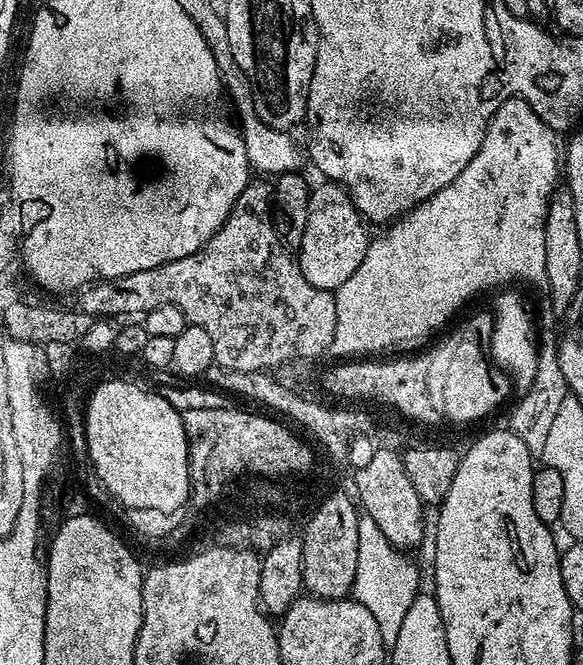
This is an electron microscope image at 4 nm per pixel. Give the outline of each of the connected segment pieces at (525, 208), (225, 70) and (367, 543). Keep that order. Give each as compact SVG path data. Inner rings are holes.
M517 98L502 102L502 106L498 106L498 110L492 116L491 122L488 123L486 134L478 146L478 154L474 154L474 158L470 162L466 162L466 170L462 170L462 174L458 174L458 178L454 178L454 182L450 182L442 190L438 190L438 194L434 194L428 200L423 200L421 204L417 204L416 207L405 212L399 220L394 220L387 225L381 231L384 233L377 240L375 237L369 243L366 258L362 258L362 266L358 266L358 270L354 270L354 274L350 274L350 278L346 278L346 282L342 282L342 286L336 289L334 295L338 322L334 326L334 338L330 349L331 355L336 355L336 358L364 358L369 354L380 354L376 352L382 351L383 348L416 350L421 347L419 344L427 338L428 332L442 327L444 320L450 319L452 312L458 311L460 304L467 302L468 296L476 296L479 292L486 291L487 288L496 290L501 286L516 286L519 280L524 284L533 284L534 287L543 289L548 282L546 278L544 219L548 209L548 199L552 197L552 193L558 187L556 175L559 172L561 175L562 172L562 152L561 149L560 152L556 149L556 144L552 139L554 139L552 129L544 127L542 118L538 118L534 114L534 110L525 100Z
M226 50L221 51L216 58L216 65L220 71L220 79L224 81L227 99L238 117L240 137L246 146L246 158L248 167L253 173L263 174L268 178L281 176L284 172L300 172L303 169L306 152L303 147L296 145L293 133L288 130L274 130L274 126L266 126L262 118L258 118L258 110L254 106L254 94L250 78L246 78L246 70L238 66L234 54ZM265 172L265 173L264 173Z
M361 515L358 522L358 574L354 574L354 586L351 595L370 614L374 614L374 622L378 622L378 630L382 634L385 645L390 646L398 638L398 629L402 626L402 618L406 618L406 610L410 610L410 602L421 591L420 572L411 560L411 555L395 548L378 530L378 522L374 518Z

